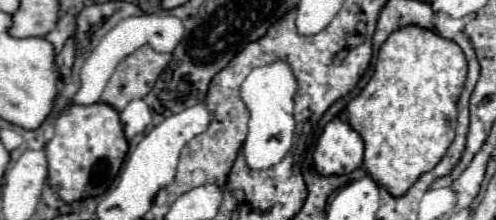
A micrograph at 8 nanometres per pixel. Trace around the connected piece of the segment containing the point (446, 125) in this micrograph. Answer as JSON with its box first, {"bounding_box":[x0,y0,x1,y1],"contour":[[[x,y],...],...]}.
{"bounding_box":[348,27,468,195],"contour":[[[402,27],[394,31],[378,51],[378,61],[372,79],[348,103],[348,123],[362,135],[366,151],[364,165],[368,175],[392,195],[406,193],[416,179],[436,167],[448,151],[456,129],[456,103],[466,81],[468,65],[456,43],[438,35],[434,29]]]}

